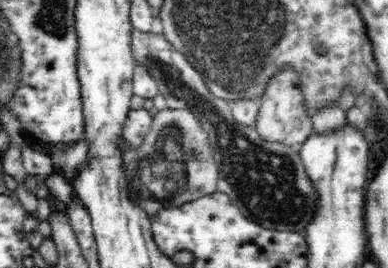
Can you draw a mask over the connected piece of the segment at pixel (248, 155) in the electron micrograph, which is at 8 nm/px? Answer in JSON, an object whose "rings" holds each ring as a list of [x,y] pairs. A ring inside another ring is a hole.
{"rings":[[[131,31],[131,50],[136,64],[145,64],[155,79],[167,108],[189,108],[207,132],[212,156],[217,165],[217,191],[231,195],[241,214],[265,229],[305,233],[318,213],[318,189],[307,176],[298,148],[285,142],[265,140],[256,126],[241,124],[233,118],[231,103],[214,96],[201,73],[166,40],[162,34]]]}

